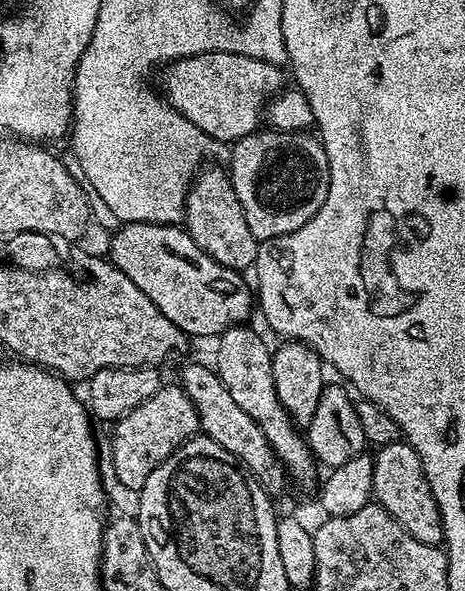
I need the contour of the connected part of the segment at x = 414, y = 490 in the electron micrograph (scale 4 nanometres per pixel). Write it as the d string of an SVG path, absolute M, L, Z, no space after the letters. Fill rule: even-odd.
M403 439L381 446L373 458L373 500L382 505L388 511L388 515L392 515L392 519L399 521L408 531L408 535L420 539L420 543L441 546L444 541L442 515L438 510L433 493L428 487L428 479L422 470L420 455L416 455L413 447Z

